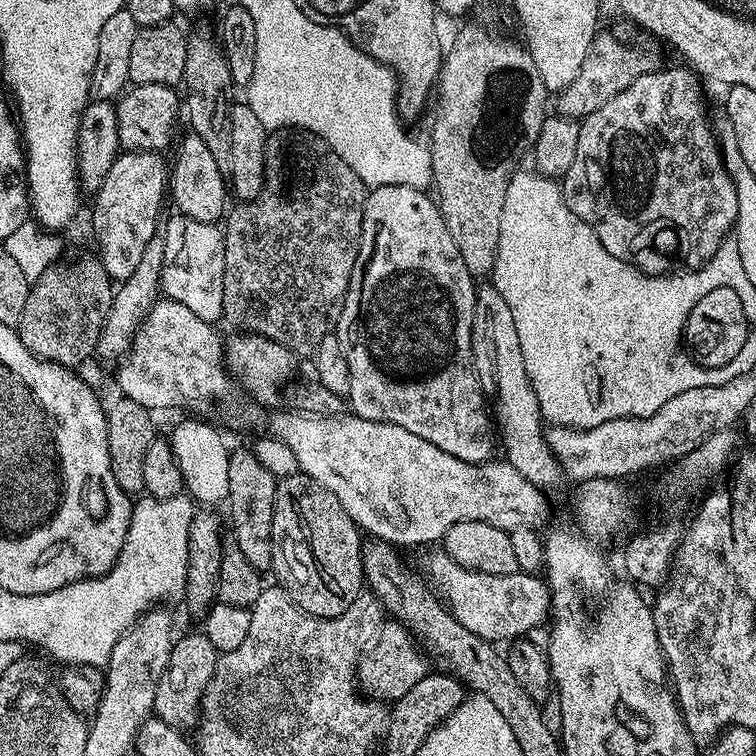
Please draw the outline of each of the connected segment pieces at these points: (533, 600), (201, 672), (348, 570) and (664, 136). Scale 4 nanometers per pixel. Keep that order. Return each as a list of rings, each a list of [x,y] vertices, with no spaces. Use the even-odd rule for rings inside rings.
[[[443,550],[432,552],[424,560],[424,572],[431,591],[441,601],[446,602],[446,607],[452,613],[452,617],[470,634],[478,634],[478,638],[493,642],[511,642],[517,638],[529,635],[531,628],[536,628],[540,623],[547,621],[552,606],[552,595],[548,592],[548,585],[539,575],[530,572],[515,572],[514,574],[482,574],[478,570],[470,570],[466,566],[458,566],[454,558],[450,558]]]
[[[203,631],[188,632],[181,640],[179,637],[172,645],[170,662],[156,687],[152,707],[155,719],[181,730],[188,730],[191,724],[193,727],[198,720],[198,709],[206,686],[214,678],[217,659],[214,642],[210,642],[210,638],[206,638]]]
[[[295,474],[296,476],[288,476],[279,481],[276,486],[276,505],[274,506],[274,526],[272,527],[272,567],[271,571],[276,572],[279,587],[283,588],[292,601],[298,605],[304,612],[309,612],[311,616],[319,616],[321,620],[326,618],[334,618],[346,614],[346,610],[350,610],[350,606],[360,596],[362,589],[365,587],[364,579],[364,554],[362,551],[362,532],[357,528],[356,523],[350,518],[350,514],[346,514],[346,510],[342,510],[342,502],[338,502],[338,498],[334,498],[334,494],[330,494],[330,490],[326,490],[326,486],[322,486],[314,478],[303,474]]]
[[[687,66],[663,68],[638,78],[626,90],[614,94],[610,102],[594,110],[594,114],[580,120],[578,154],[574,154],[574,162],[562,178],[564,201],[571,212],[578,214],[582,222],[592,227],[594,234],[598,234],[598,242],[602,242],[602,246],[606,246],[606,250],[610,250],[614,258],[632,264],[640,271],[648,273],[649,276],[663,276],[675,273],[677,270],[701,268],[718,251],[720,245],[729,239],[730,233],[735,229],[738,214],[738,194],[734,194],[734,182],[728,171],[724,169],[724,157],[720,154],[718,140],[710,127],[710,120],[708,124],[707,118],[704,117],[704,104],[700,101],[701,81]]]

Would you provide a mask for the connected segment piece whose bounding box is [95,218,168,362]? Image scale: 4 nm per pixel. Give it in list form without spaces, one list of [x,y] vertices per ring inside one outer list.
[[[162,218],[155,227],[153,237],[142,253],[141,261],[130,278],[124,280],[113,295],[111,308],[106,314],[106,322],[100,331],[100,341],[96,344],[95,355],[104,360],[113,362],[123,359],[127,355],[129,346],[136,336],[136,331],[145,318],[145,314],[153,307],[160,296],[160,280],[162,264],[166,252],[166,226],[167,219]]]

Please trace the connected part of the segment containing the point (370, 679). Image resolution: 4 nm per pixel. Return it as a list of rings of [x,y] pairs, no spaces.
[[[389,619],[380,625],[376,639],[361,655],[360,662],[356,665],[356,679],[363,695],[381,702],[394,702],[418,682],[422,682],[429,671],[429,661],[416,637],[399,620]]]

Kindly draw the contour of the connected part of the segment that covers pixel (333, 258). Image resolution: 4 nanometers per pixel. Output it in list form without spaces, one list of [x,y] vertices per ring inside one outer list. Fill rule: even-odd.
[[[277,128],[271,133],[266,142],[264,155],[264,185],[262,190],[252,200],[237,203],[227,213],[224,233],[224,315],[225,321],[233,324],[233,329],[244,334],[265,336],[274,342],[284,344],[293,352],[308,354],[315,349],[322,338],[333,335],[336,323],[342,314],[342,306],[346,302],[346,294],[350,286],[352,271],[356,265],[356,256],[360,252],[360,235],[362,234],[362,218],[364,217],[364,198],[366,186],[350,166],[335,152],[322,137],[313,132],[306,132],[302,128]]]

